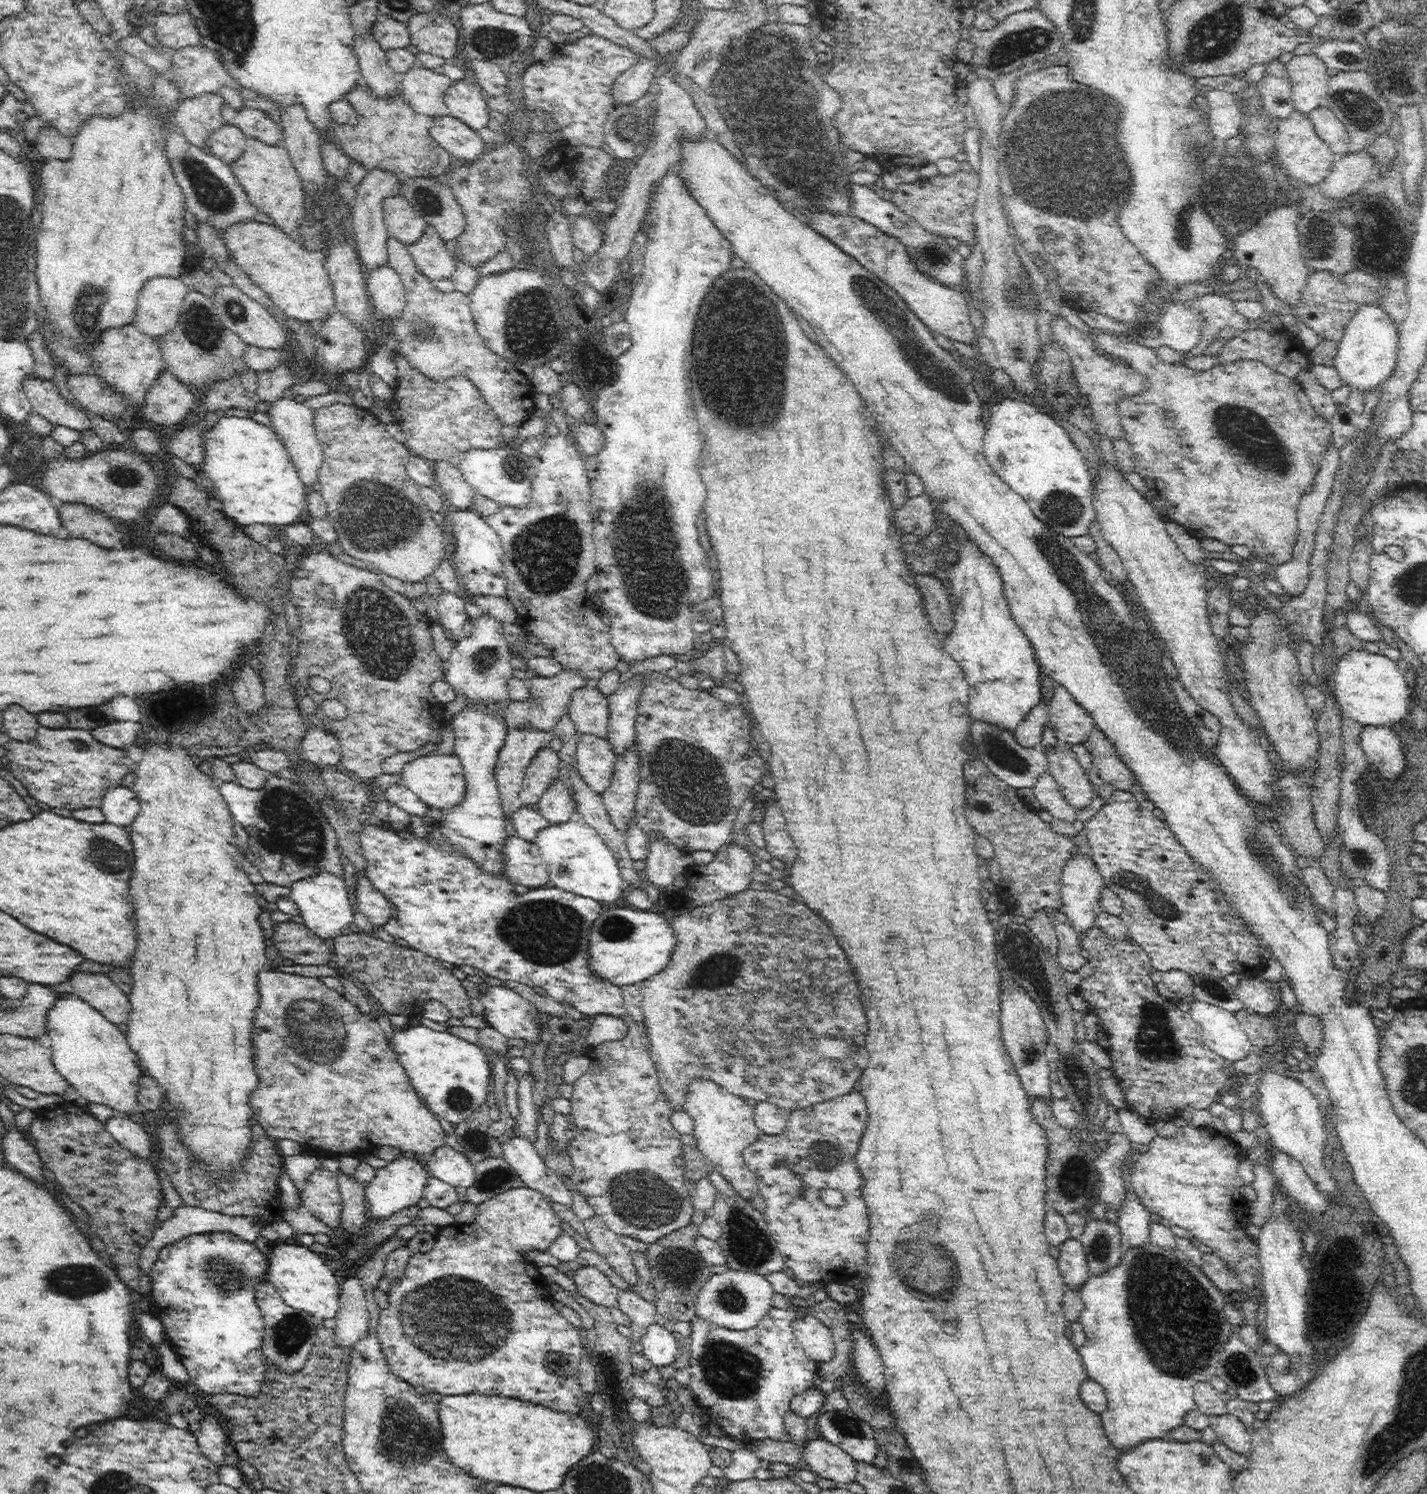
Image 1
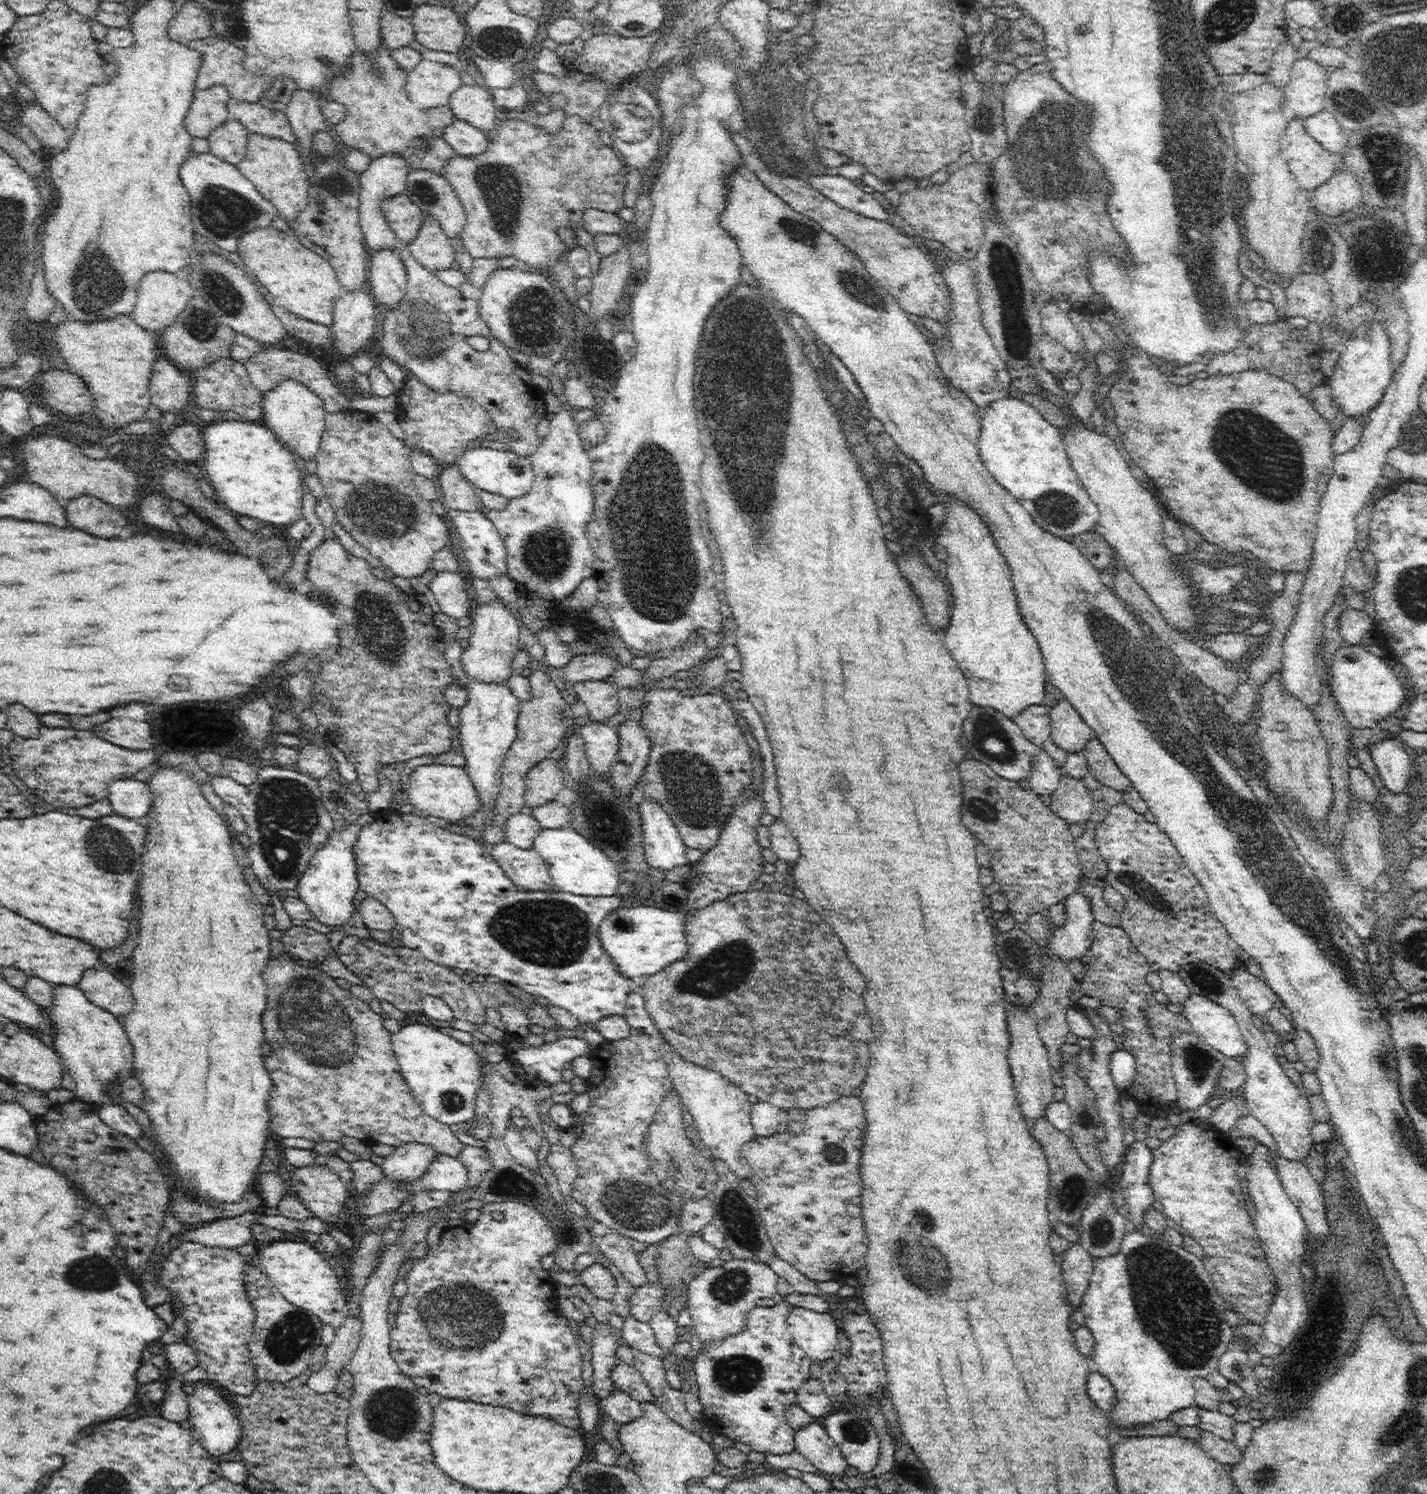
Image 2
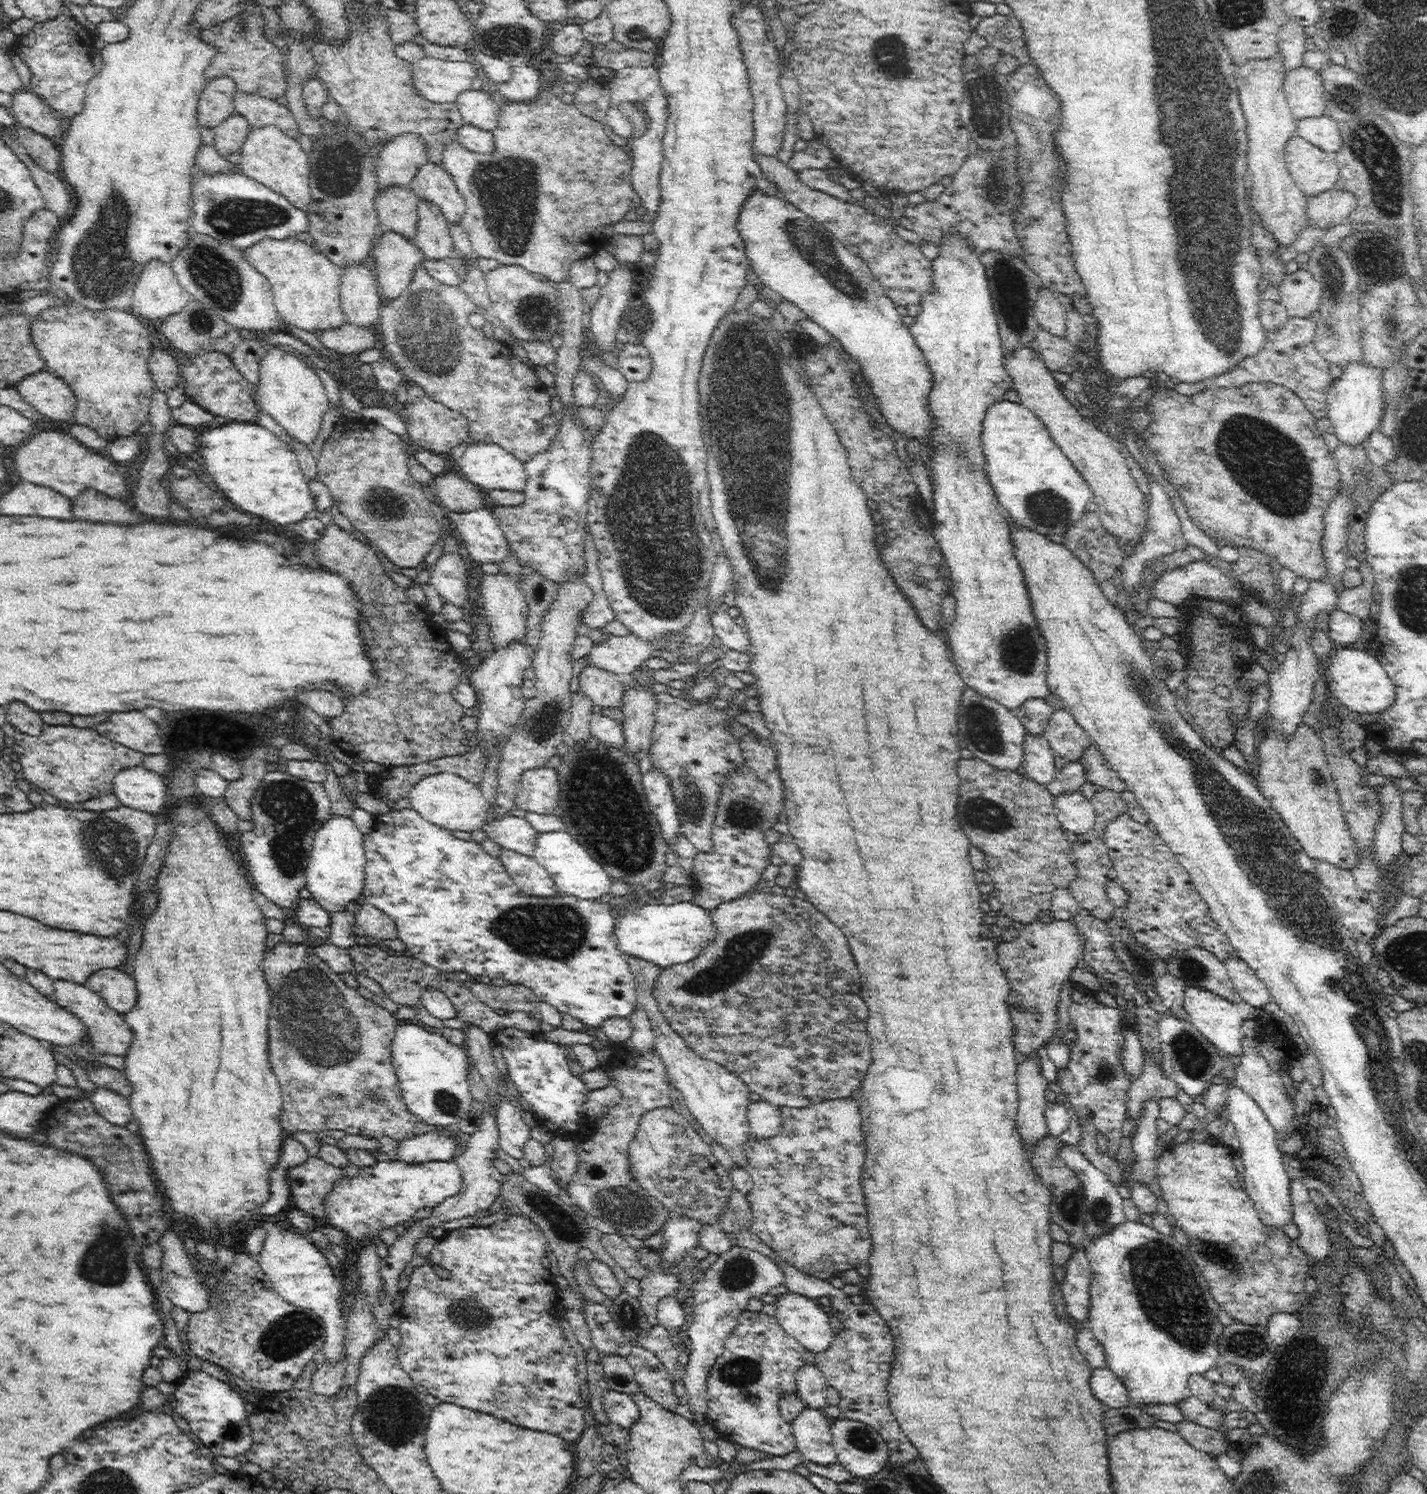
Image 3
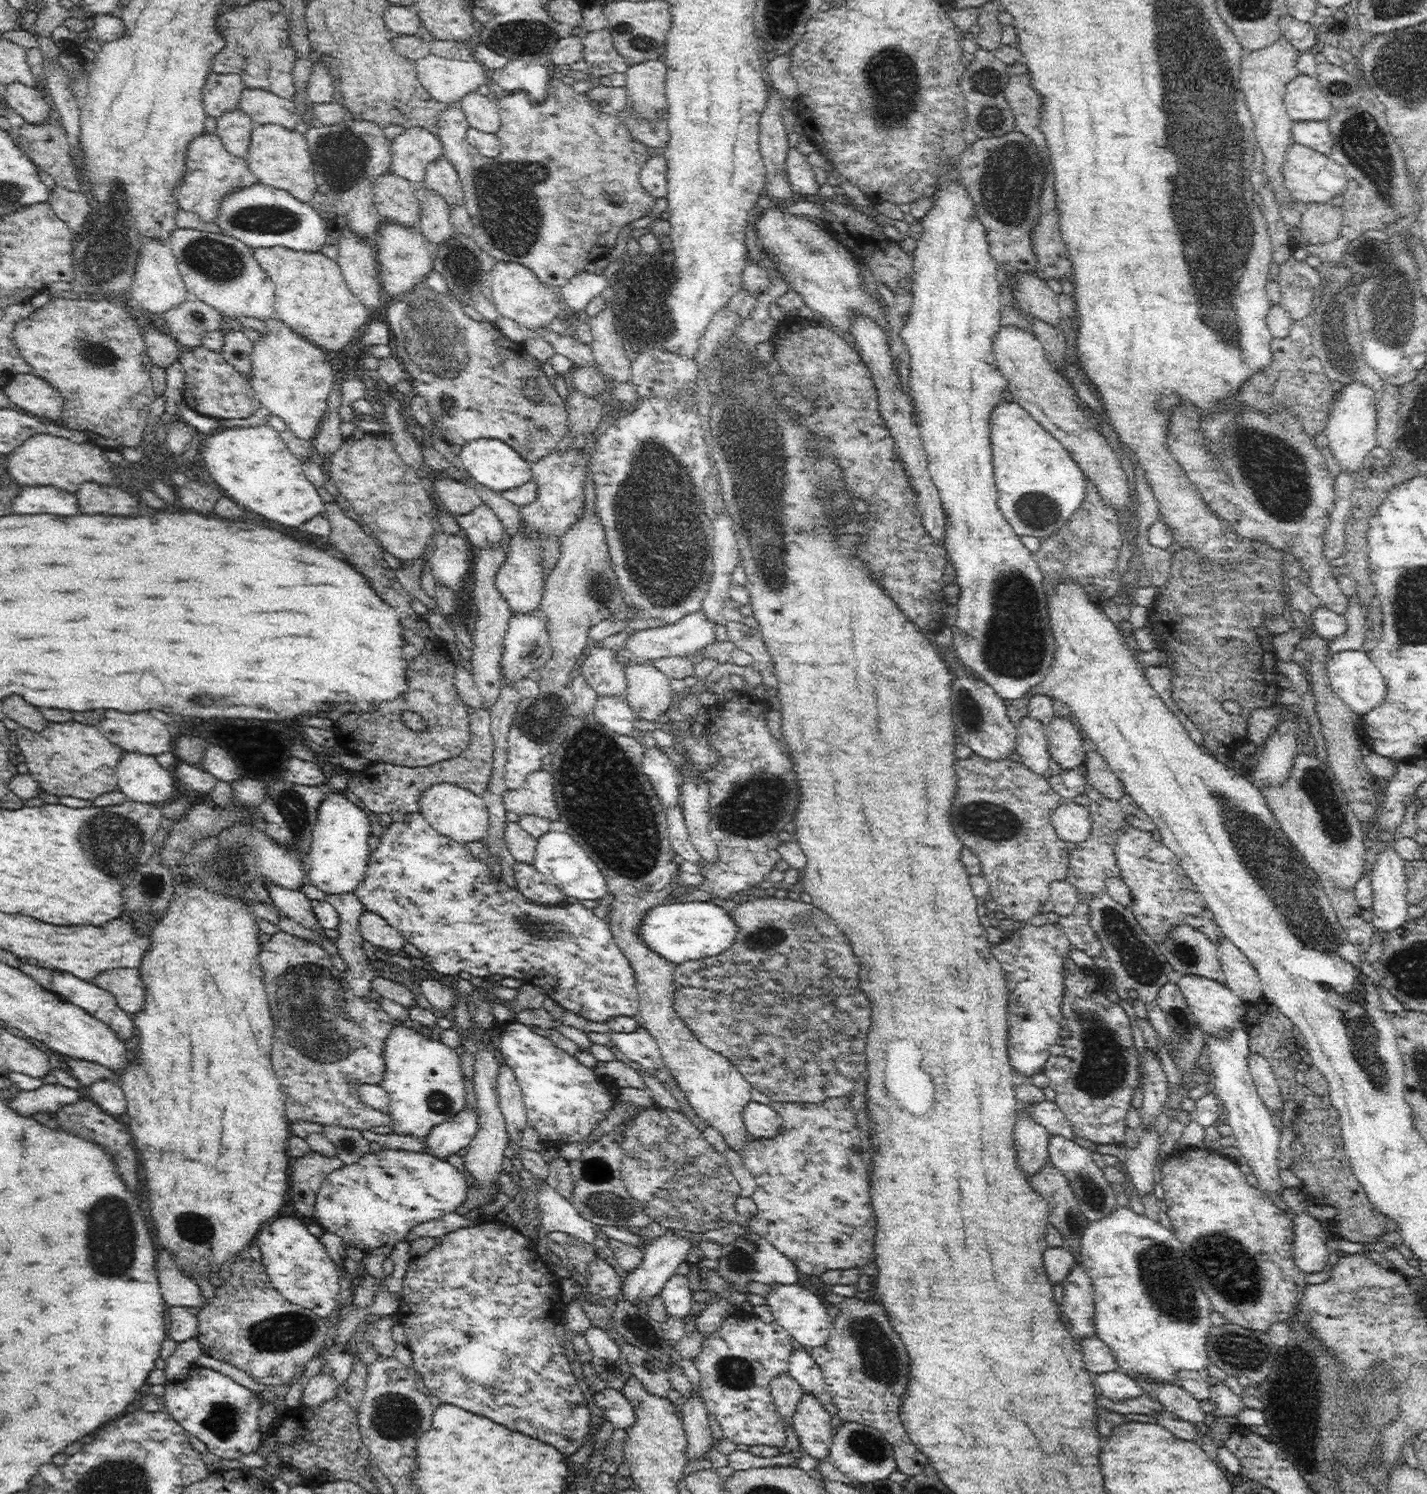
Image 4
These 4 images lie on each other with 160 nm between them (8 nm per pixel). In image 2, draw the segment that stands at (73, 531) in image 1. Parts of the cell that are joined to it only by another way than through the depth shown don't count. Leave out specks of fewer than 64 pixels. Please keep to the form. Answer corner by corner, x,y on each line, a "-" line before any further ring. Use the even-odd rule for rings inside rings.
88,495
73,498
64,510
72,528
96,538
116,538
126,526
120,510

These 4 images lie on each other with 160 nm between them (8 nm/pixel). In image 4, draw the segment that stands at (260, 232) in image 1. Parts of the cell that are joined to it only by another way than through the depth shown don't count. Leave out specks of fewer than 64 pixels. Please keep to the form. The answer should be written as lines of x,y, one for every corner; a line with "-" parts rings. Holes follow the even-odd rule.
276,245
255,248
251,253
275,284
274,306
278,320
302,338
336,351
349,344
357,336
356,330
368,322
370,314
346,289
339,264
320,250
296,250

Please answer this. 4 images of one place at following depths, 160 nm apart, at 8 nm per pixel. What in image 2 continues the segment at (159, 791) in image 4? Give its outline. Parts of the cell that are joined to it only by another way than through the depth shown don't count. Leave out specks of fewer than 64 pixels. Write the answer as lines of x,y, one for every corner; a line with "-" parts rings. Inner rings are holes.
133,777
112,781
108,792
108,802
116,816
135,821
145,816
150,808
152,798
146,789
146,783

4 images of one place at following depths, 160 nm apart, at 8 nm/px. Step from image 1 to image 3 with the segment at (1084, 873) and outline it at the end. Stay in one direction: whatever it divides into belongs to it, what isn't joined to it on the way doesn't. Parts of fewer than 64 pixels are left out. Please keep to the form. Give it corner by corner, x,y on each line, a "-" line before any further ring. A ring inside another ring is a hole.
1075,917
1050,923
1034,921
1019,930
1014,942
998,945
998,964
1010,987
1006,1004
1015,1025
1014,1046
1019,1056
1038,1051
1054,1038
1060,989
1084,958
1085,940

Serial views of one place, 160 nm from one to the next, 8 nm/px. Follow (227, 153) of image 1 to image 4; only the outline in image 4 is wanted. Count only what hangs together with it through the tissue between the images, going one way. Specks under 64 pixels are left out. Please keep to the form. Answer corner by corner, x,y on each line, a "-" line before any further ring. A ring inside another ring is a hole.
240,108
225,113
217,120
214,133
220,137
228,153
244,159
254,123

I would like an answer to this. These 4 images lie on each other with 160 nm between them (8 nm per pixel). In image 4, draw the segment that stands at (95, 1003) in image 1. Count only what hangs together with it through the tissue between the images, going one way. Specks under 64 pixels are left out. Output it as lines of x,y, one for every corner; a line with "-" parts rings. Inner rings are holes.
106,970
94,984
114,994
116,1004
123,1012
134,1014
142,1008
142,982
138,982
138,970

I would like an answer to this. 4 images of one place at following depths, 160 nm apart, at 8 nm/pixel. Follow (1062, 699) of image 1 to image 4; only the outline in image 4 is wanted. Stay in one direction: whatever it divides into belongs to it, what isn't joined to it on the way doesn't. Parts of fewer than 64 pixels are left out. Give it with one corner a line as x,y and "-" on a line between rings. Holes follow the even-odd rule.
1054,717
1045,725
1051,758
1064,769
1081,768
1085,759
1084,738
1078,725
1070,719

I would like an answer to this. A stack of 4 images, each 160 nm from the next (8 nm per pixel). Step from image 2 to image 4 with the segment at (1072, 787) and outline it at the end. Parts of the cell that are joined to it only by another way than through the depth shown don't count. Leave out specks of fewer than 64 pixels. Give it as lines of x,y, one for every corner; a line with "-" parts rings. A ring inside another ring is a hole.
1078,802
1060,803
1051,816
1060,838
1082,844
1092,832
1092,818
1088,806

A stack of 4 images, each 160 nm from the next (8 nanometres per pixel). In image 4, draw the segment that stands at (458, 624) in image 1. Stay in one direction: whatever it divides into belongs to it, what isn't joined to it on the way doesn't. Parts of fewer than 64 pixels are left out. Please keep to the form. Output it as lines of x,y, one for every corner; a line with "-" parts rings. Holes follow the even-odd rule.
437,531
432,541
434,552
428,560
429,574
440,586
450,588
453,594
462,590
470,568
466,541
463,533
451,536
441,531

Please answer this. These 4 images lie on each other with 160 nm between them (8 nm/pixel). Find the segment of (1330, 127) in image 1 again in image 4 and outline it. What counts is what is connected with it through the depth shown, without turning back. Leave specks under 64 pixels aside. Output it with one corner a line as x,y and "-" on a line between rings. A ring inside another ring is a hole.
1329,120
1296,121
1292,129
1293,140
1325,155
1334,148
1334,137

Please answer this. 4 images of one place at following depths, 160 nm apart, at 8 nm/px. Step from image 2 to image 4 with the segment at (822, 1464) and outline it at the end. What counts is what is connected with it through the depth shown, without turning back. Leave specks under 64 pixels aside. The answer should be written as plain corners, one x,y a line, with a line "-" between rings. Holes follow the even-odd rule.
804,1393
796,1414
792,1430
798,1437
799,1446
816,1460
829,1456
834,1430
830,1425
831,1414
816,1397

